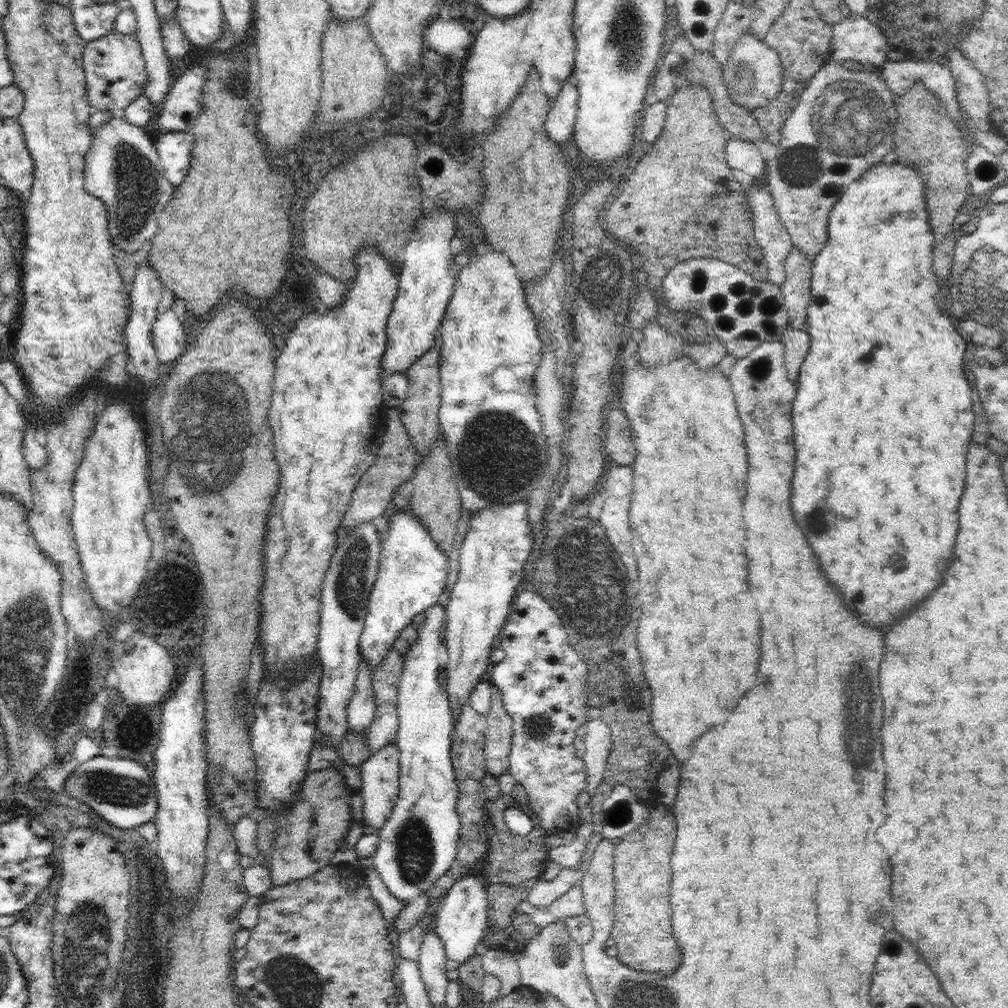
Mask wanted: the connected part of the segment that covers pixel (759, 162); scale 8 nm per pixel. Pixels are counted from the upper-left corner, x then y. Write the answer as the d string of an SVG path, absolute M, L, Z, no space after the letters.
M729 135L725 154L730 168L743 170L754 176L755 182L760 183L763 180L766 161L762 159L761 152L754 143Z

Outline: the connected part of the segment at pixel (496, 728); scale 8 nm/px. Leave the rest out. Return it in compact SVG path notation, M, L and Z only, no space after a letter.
M492 684L490 711L486 714L485 762L487 770L499 778L509 770L511 751L512 717L504 709L501 689Z

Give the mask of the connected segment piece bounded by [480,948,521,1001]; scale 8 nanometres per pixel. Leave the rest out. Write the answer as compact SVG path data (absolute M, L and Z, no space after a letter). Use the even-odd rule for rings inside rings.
M488 948L482 951L480 957L484 972L500 978L500 995L496 998L496 1001L502 999L504 995L514 992L521 985L515 951L511 952L502 948Z

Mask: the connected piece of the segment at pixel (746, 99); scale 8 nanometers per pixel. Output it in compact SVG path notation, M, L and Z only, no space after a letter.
M744 31L733 46L730 59L720 66L719 76L723 78L732 100L753 111L765 106L781 93L783 82L781 60L778 51L768 46L766 39L758 39L752 31Z

